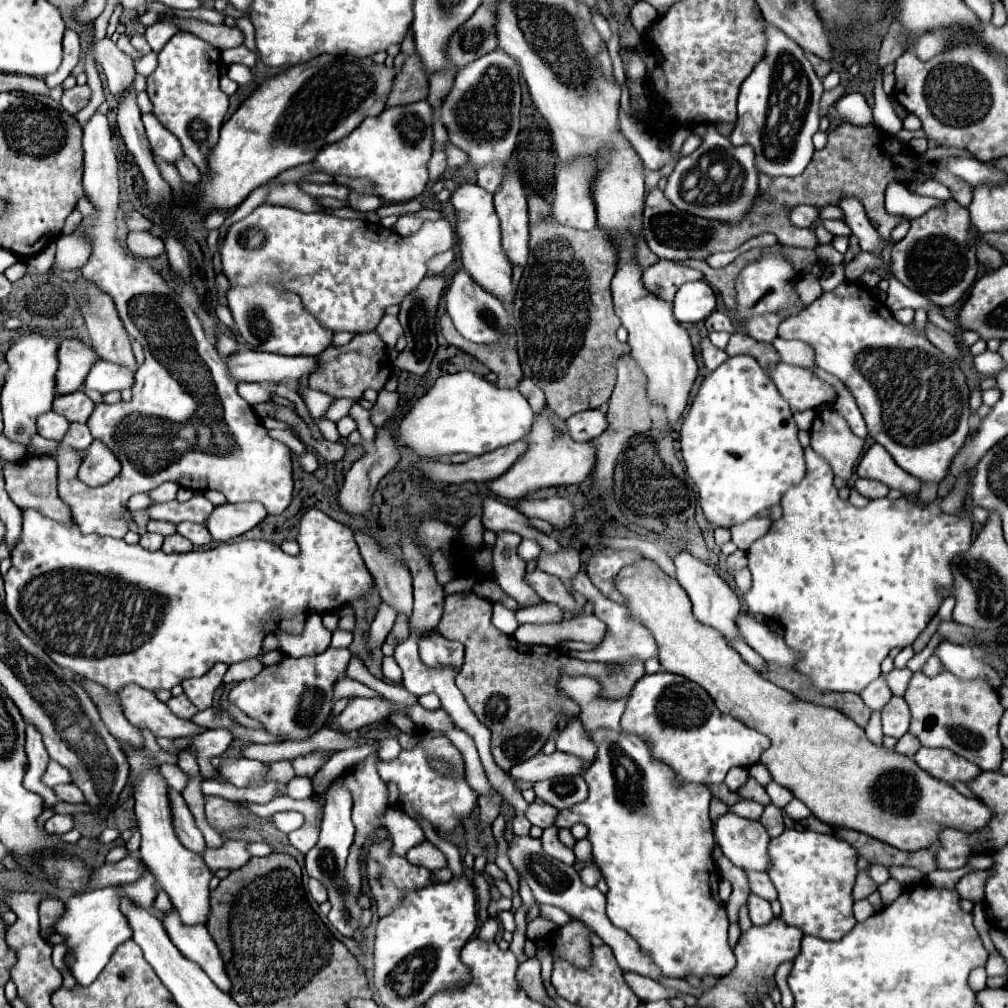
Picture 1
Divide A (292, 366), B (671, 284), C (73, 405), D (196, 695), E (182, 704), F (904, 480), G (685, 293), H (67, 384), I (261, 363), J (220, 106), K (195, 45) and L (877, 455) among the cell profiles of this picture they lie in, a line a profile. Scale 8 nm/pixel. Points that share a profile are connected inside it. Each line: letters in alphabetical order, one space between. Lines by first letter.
A I
B
C
D
E
F L
G
H
J K

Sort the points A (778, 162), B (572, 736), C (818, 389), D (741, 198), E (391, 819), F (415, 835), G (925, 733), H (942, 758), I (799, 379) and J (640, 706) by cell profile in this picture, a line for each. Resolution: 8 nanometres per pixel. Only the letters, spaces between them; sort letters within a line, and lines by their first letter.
A
B
C I
D
E F
G
H
J

